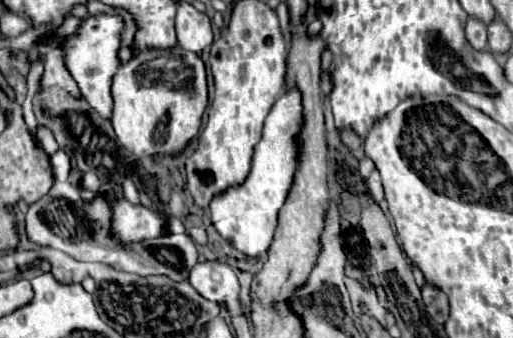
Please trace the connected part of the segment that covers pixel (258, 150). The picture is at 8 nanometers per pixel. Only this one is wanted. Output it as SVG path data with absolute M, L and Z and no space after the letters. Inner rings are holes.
M288 87L272 105L264 121L262 139L254 145L248 177L240 185L232 185L220 195L214 195L210 201L212 225L232 247L242 251L244 255L264 255L272 243L274 229L278 223L278 211L294 185L294 175L300 165L298 135L302 127L302 95L296 87Z

